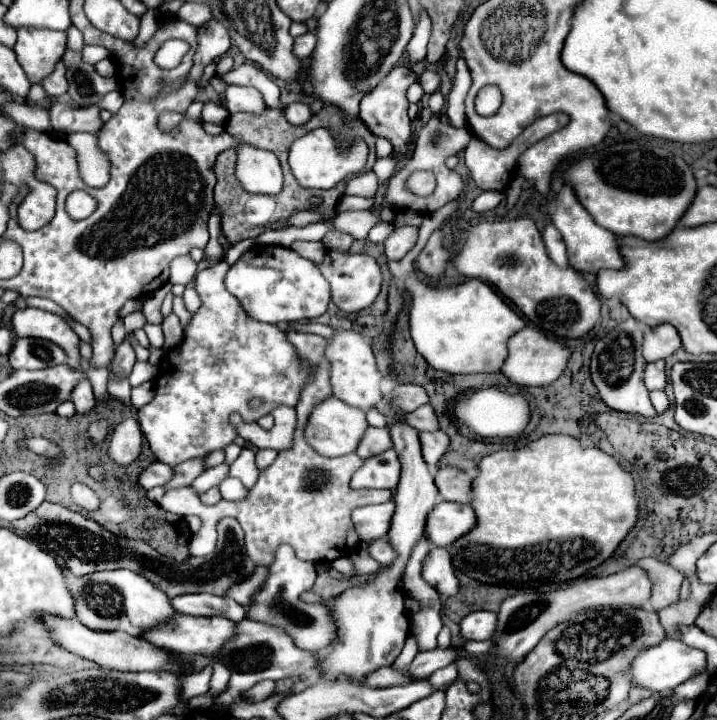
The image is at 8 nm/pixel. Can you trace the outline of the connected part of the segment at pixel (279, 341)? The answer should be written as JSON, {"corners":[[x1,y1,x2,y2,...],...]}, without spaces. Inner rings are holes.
{"corners":[[221,259,215,265,197,273,195,289,203,305,197,313,193,313,193,319,185,329,185,337,181,345,171,349,163,359,159,367,159,379,155,383,153,401,139,409,139,425,143,423,143,433,149,441,153,455,157,457,157,461,167,463,171,467,195,457,205,457,207,453,215,449,225,449,229,443,233,443,237,431,229,423,231,413,239,413,243,421,253,423,263,415,267,415,279,403,295,407,299,391,309,375,307,367,301,367,299,357,293,345,285,339,283,331,275,325,267,325,249,317,249,313,241,307,239,299,235,299,225,289,227,271,229,271,229,263],[253,397,261,397,265,405,261,409,249,409,247,403]]}

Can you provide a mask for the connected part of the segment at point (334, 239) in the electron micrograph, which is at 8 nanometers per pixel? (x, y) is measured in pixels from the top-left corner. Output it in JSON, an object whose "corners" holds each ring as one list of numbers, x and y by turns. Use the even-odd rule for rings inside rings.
{"corners":[[325,235,325,239,323,239,323,245,327,249,347,251,347,247,351,247,351,243,353,243,351,235]]}

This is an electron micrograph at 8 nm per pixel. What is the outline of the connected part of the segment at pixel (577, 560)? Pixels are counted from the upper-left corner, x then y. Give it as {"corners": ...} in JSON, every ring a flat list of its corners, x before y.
{"corners":[[543,435,531,443,527,443,521,449,501,449,501,451,493,451,489,455,485,455,479,463,479,475,477,479,473,479,471,485,471,507,477,515,477,525,467,533,461,535,455,543,451,543,447,547,453,567,461,573,465,573,471,579,477,579,481,583,489,583,489,585,501,585,501,587,515,587,515,589,531,589,535,585,543,585,543,583,557,583,557,581,567,581,567,579,575,579,579,575,585,575,589,569,601,565,605,559,609,559,613,555,613,551,617,549,617,545,623,541,623,537,629,533,629,529,635,525,637,521,637,497,635,497,635,487,633,487,633,477,629,471,625,471,625,467,619,465,617,459,613,459,611,455,595,449,595,447,581,447,577,439,569,437,569,435]]}

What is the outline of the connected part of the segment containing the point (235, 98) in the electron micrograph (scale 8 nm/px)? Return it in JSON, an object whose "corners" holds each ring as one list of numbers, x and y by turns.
{"corners":[[237,85,227,87,225,107,229,109,229,113,245,111,245,113,253,113,253,115,261,115,267,109,259,91,255,91,253,87,237,87]]}

